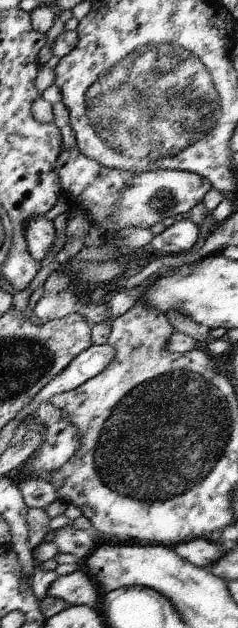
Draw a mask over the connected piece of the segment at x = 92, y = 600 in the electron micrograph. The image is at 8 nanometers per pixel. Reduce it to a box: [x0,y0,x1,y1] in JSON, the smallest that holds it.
[47,569,101,611]

